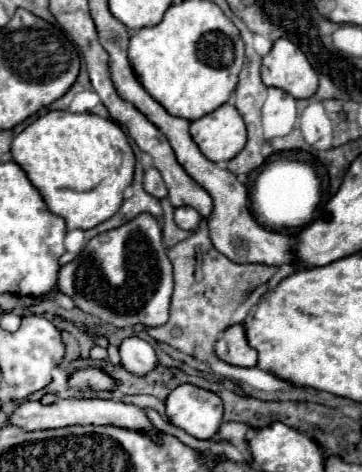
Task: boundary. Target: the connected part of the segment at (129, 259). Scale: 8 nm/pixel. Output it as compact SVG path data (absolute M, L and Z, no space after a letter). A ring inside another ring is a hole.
M140 213L122 227L92 237L86 249L80 251L74 261L60 269L58 285L62 293L74 299L76 307L100 317L106 323L112 323L116 327L134 327L138 323L142 323L144 327L160 327L164 325L164 321L168 321L172 297L172 265L166 253L168 249L162 243L160 221L150 213Z

